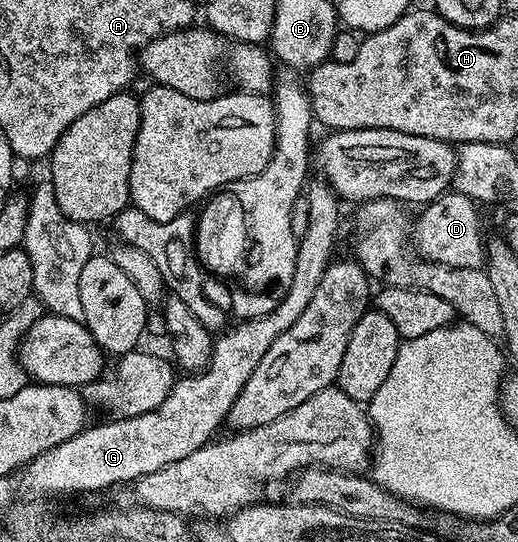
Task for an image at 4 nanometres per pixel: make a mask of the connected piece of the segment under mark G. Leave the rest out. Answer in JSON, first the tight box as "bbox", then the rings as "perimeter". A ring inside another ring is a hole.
{"bbox":[19,176,342,494],"perimeter":[[[321,176],[308,183],[307,197],[307,232],[297,239],[295,276],[291,288],[287,288],[275,308],[271,308],[269,314],[238,321],[238,326],[218,333],[209,365],[203,372],[178,377],[172,393],[153,411],[130,418],[117,416],[111,420],[114,422],[101,422],[98,426],[86,425],[85,429],[71,436],[71,440],[63,440],[63,444],[32,458],[19,471],[20,477],[29,478],[31,493],[71,494],[75,490],[105,490],[120,482],[132,484],[138,478],[159,472],[167,468],[167,464],[175,464],[183,460],[183,456],[191,456],[191,452],[209,445],[221,422],[223,426],[228,419],[239,392],[247,380],[251,380],[251,372],[259,368],[259,360],[263,360],[267,348],[271,348],[271,344],[275,344],[275,340],[279,340],[279,336],[303,316],[307,304],[311,304],[311,296],[315,296],[315,288],[319,288],[319,280],[323,280],[323,272],[334,261],[333,245],[341,226],[342,203]]]}

